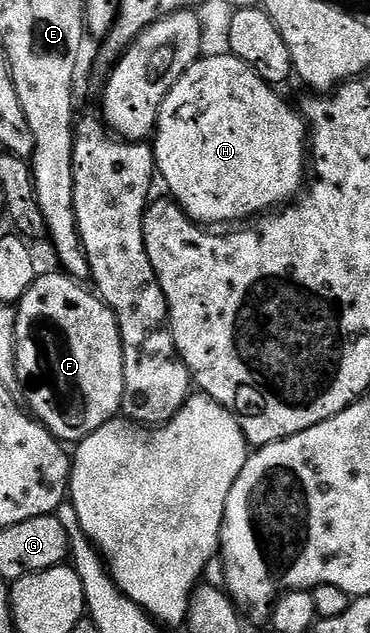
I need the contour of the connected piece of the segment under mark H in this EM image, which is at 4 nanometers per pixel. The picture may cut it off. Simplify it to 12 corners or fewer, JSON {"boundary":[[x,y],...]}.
{"boundary":[[201,57],[151,141],[197,224],[307,181],[307,126],[247,63]]}

